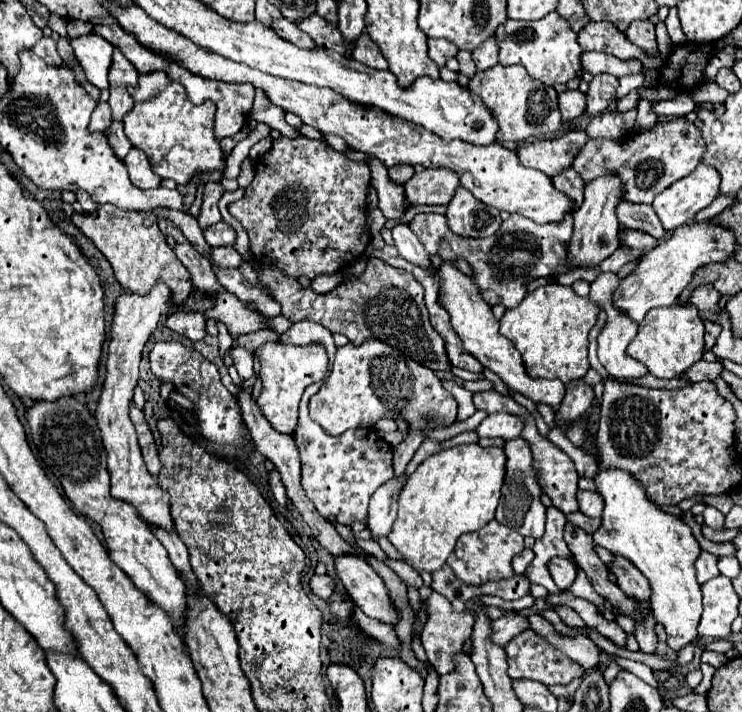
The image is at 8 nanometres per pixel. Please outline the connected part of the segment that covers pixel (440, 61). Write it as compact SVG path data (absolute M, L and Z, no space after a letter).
M429 38L429 56L437 66L445 66L445 62L449 58L453 58L459 50L455 48L455 44L451 44L449 40L443 38Z

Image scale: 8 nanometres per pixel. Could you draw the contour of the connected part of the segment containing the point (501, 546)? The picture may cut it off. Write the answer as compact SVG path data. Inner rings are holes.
M491 520L485 524L481 530L463 534L457 540L457 546L453 554L447 558L447 564L453 568L455 576L463 580L465 584L485 584L489 580L501 580L501 578L511 578L513 568L511 568L511 558L523 550L523 536L519 532L499 524L497 520Z

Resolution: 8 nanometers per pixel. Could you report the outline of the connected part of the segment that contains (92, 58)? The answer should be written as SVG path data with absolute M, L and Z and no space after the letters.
M87 34L87 36L79 36L71 40L71 48L73 54L79 62L79 66L83 68L87 80L97 86L99 90L107 88L107 74L109 74L109 66L111 66L111 54L113 54L113 46L103 40L97 34Z

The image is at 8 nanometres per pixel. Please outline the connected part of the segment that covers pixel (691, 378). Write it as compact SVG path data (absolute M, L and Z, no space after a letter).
M699 360L697 364L693 364L691 370L683 372L683 376L679 378L685 378L687 382L701 382L701 380L715 380L719 378L719 372L723 370L723 366L719 362L705 362L705 360Z

